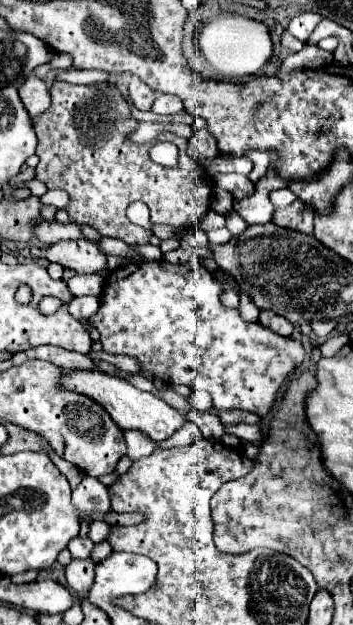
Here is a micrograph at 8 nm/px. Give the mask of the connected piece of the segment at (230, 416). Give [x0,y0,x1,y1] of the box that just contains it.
[219,410,259,424]

